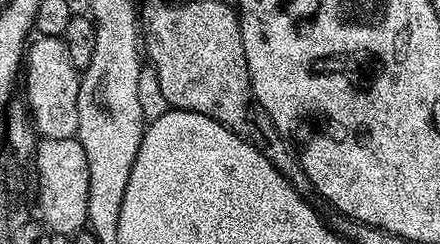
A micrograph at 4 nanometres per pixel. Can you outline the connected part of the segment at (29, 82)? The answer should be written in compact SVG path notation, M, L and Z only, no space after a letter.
M35 37L24 55L26 98L24 105L42 138L72 138L78 133L78 83L80 71L72 64L61 38Z

